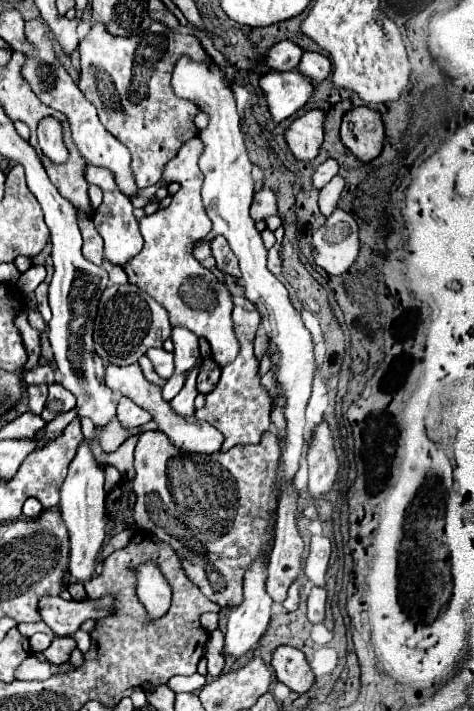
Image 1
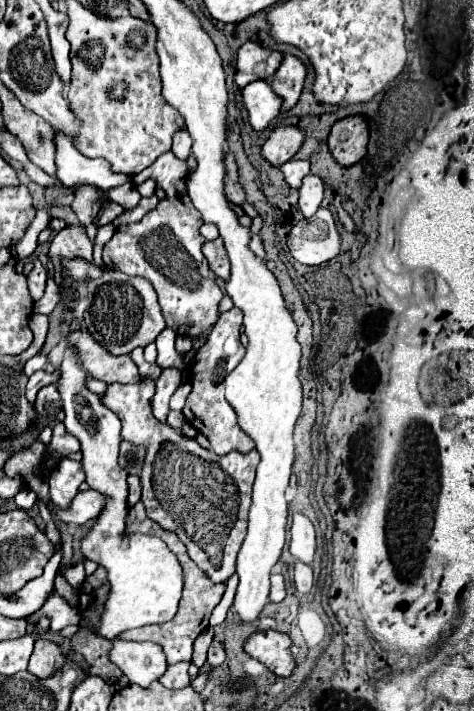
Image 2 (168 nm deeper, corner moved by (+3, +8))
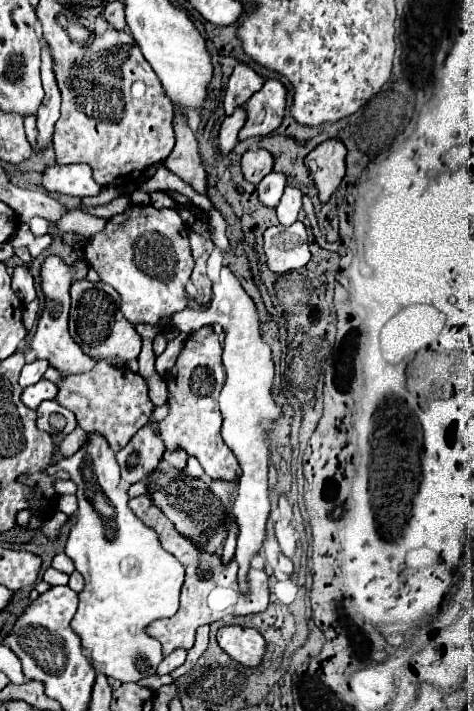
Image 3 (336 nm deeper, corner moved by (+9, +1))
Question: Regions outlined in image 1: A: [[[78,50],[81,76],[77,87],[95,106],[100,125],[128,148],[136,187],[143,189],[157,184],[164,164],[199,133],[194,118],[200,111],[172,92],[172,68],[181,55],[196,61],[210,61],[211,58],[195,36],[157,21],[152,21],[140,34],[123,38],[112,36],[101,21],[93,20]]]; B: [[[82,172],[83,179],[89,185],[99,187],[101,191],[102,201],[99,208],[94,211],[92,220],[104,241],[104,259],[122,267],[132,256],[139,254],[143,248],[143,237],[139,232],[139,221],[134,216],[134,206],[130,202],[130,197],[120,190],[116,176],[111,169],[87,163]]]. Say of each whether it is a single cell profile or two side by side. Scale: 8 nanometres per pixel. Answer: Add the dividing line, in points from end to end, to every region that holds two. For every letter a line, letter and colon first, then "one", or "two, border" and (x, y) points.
A: one
B: one

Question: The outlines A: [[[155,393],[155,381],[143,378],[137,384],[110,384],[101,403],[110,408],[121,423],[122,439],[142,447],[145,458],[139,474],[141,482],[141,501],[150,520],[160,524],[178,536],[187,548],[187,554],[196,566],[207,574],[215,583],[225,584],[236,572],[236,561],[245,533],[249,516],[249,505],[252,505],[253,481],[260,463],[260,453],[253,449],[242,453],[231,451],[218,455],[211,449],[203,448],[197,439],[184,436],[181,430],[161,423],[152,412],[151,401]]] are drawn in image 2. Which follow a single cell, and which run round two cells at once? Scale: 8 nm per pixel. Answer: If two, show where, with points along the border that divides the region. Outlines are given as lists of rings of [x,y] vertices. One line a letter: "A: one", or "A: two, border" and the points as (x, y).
A: one

